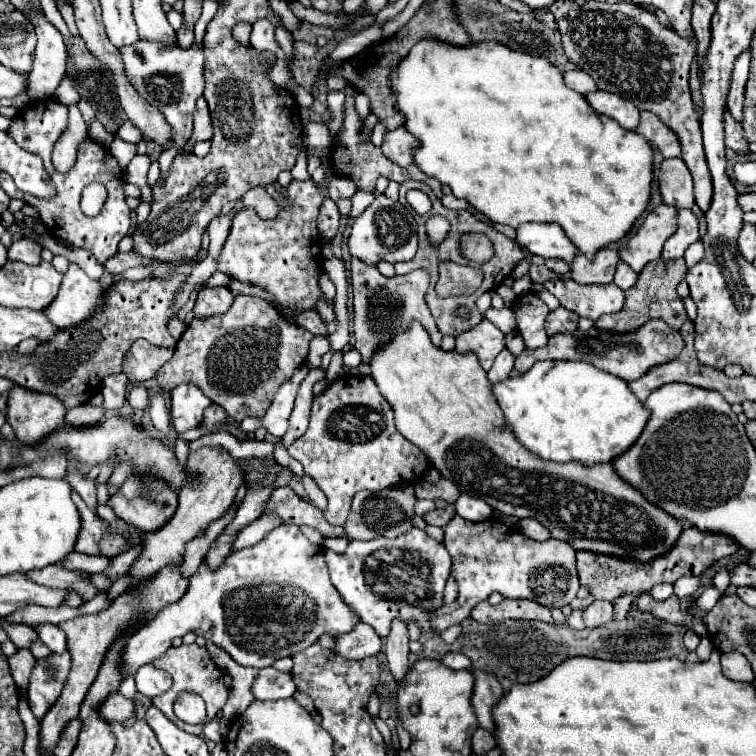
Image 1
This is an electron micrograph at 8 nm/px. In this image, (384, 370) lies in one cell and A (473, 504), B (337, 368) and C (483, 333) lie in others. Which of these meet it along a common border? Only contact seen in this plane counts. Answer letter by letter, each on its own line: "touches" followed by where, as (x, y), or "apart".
A: touches (479, 498)
B: apart
C: touches (476, 355)

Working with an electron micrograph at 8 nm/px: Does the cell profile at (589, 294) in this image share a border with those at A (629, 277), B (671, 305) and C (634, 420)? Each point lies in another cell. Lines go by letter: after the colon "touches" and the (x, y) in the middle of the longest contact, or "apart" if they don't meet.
A: touches (618, 286)
B: touches (614, 312)
C: apart

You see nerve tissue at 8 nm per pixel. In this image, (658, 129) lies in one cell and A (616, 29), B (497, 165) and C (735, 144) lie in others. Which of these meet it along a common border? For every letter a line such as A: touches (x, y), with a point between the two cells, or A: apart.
A: touches (666, 125)
B: touches (644, 138)
C: apart

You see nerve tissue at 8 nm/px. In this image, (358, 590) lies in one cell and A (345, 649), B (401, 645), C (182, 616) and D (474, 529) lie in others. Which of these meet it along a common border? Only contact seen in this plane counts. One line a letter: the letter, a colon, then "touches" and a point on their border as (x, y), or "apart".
A: touches (373, 628)
B: touches (390, 624)
C: touches (335, 587)
D: touches (450, 557)

